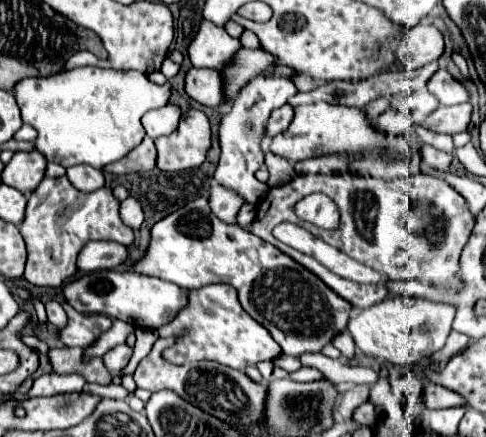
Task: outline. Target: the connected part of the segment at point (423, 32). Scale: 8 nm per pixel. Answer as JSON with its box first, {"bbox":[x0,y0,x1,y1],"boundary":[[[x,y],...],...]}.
{"bbox":[396,25,444,69],"boundary":[[[434,25],[410,27],[404,31],[402,41],[396,47],[396,57],[406,69],[418,69],[430,61],[436,61],[444,51],[444,37]]]}

